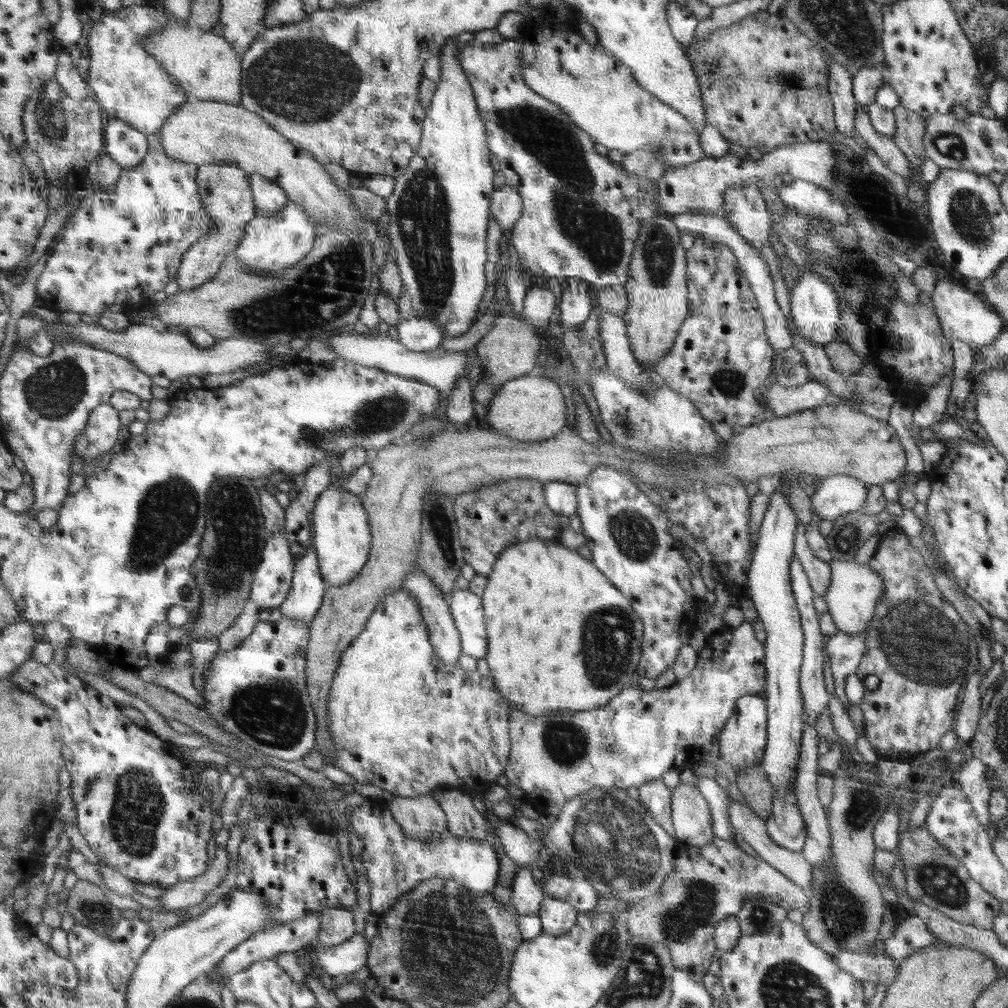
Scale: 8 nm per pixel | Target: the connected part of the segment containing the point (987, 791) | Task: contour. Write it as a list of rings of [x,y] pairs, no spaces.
[[[968,759],[961,764],[961,770],[957,774],[957,781],[962,786],[962,792],[970,801],[980,824],[988,830],[988,823],[991,820],[989,813],[989,800],[993,794],[990,787],[989,768],[978,759]]]

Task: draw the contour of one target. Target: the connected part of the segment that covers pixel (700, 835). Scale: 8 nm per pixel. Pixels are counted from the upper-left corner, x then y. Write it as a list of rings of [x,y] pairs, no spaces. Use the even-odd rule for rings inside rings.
[[[682,781],[672,790],[671,819],[676,832],[676,838],[681,842],[681,845],[690,843],[694,846],[701,847],[710,844],[715,837],[712,830],[710,807],[706,799],[693,784],[686,784]]]

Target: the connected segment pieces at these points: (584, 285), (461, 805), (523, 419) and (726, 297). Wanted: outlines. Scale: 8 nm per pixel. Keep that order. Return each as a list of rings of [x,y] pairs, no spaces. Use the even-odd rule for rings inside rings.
[[[577,276],[566,277],[563,280],[564,291],[560,298],[558,310],[560,311],[559,324],[562,330],[577,330],[589,317],[593,308],[588,295],[588,283]]]
[[[456,789],[435,791],[432,796],[446,811],[448,831],[463,837],[489,839],[487,829],[490,827],[488,818],[480,815],[472,804],[473,797]]]
[[[528,374],[497,390],[489,402],[487,427],[514,440],[544,441],[566,430],[566,402],[560,386],[547,376]]]
[[[693,236],[693,246],[687,251],[689,314],[679,329],[675,344],[664,358],[651,364],[650,369],[660,374],[670,390],[692,399],[693,405],[710,422],[724,422],[732,428],[762,422],[769,418],[769,414],[762,410],[754,390],[760,388],[772,372],[772,356],[775,352],[772,352],[768,335],[764,334],[765,321],[760,304],[754,298],[751,286],[748,286],[749,279],[742,276],[732,248],[724,243],[716,244],[706,236]]]

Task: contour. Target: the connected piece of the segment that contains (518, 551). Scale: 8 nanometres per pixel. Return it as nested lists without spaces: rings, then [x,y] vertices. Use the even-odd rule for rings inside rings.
[[[533,538],[526,542],[510,545],[494,563],[492,573],[488,576],[484,594],[481,597],[485,606],[485,624],[488,640],[488,654],[486,662],[490,669],[491,677],[497,683],[498,690],[510,699],[511,705],[515,710],[522,711],[532,716],[546,716],[556,711],[569,709],[574,712],[598,709],[608,705],[612,698],[622,692],[622,688],[628,686],[640,658],[640,644],[642,644],[642,620],[634,613],[633,604],[622,595],[618,588],[610,582],[602,571],[598,570],[590,560],[582,557],[576,550],[568,550],[560,544],[548,544],[548,541]]]

